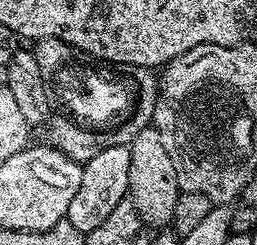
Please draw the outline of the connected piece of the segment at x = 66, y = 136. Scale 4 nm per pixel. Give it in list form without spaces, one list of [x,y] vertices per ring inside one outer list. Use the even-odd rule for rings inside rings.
[[[123,64],[120,69],[126,73],[126,76],[130,76],[130,80],[138,80],[138,84],[134,84],[133,87],[134,100],[138,100],[138,104],[126,106],[120,115],[120,119],[111,123],[105,130],[87,126],[76,119],[67,118],[65,115],[63,115],[64,117],[55,115],[48,124],[48,129],[50,128],[49,147],[68,154],[68,158],[72,158],[77,164],[83,165],[87,164],[92,158],[96,158],[96,154],[100,154],[100,150],[108,150],[108,146],[130,145],[132,138],[136,138],[136,134],[140,134],[140,130],[153,125],[159,81],[155,69],[132,66],[131,64]]]

